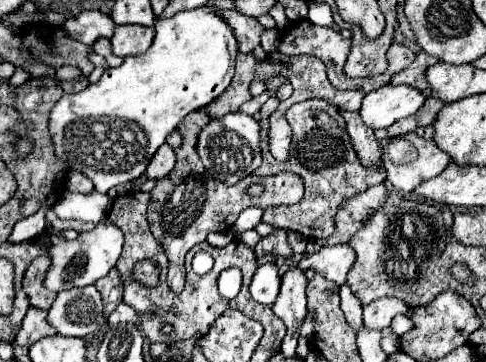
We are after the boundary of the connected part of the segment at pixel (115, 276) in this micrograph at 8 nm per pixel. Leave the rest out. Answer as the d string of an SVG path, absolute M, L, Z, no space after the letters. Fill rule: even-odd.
M113 267L107 277L99 279L95 283L95 287L99 289L99 293L103 295L103 303L105 303L105 317L113 313L113 309L121 303L121 295L123 295L123 277L121 273Z

